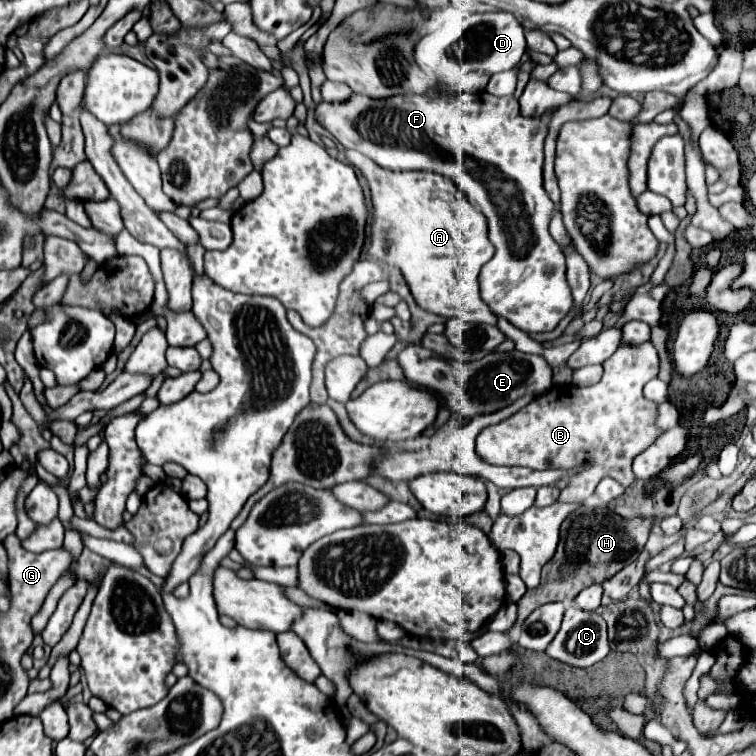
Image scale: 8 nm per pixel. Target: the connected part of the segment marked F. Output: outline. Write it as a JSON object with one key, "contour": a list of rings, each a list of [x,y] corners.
{"contour":[[[487,91],[481,93],[455,93],[451,99],[451,93],[441,93],[439,97],[429,97],[429,95],[393,95],[387,99],[369,99],[367,95],[361,93],[353,93],[347,101],[341,103],[329,103],[329,101],[321,101],[315,105],[315,119],[321,127],[325,127],[345,149],[357,149],[363,155],[367,155],[369,159],[373,159],[379,167],[383,169],[391,169],[391,171],[435,171],[441,173],[449,179],[453,179],[459,189],[481,209],[481,213],[485,215],[487,223],[489,223],[489,239],[495,245],[495,255],[491,261],[487,261],[479,273],[479,287],[481,287],[481,299],[491,307],[491,311],[495,315],[505,317],[509,323],[513,323],[515,327],[519,327],[525,333],[543,333],[543,331],[551,331],[557,327],[557,323],[569,313],[569,309],[573,307],[573,297],[565,279],[565,255],[559,249],[559,245],[553,241],[553,237],[549,235],[549,221],[551,221],[551,213],[553,213],[553,201],[549,199],[547,191],[543,189],[543,141],[547,135],[547,123],[549,123],[551,111],[545,113],[541,119],[527,119],[521,115],[519,111],[519,103],[513,95],[509,97],[495,97]]]}

